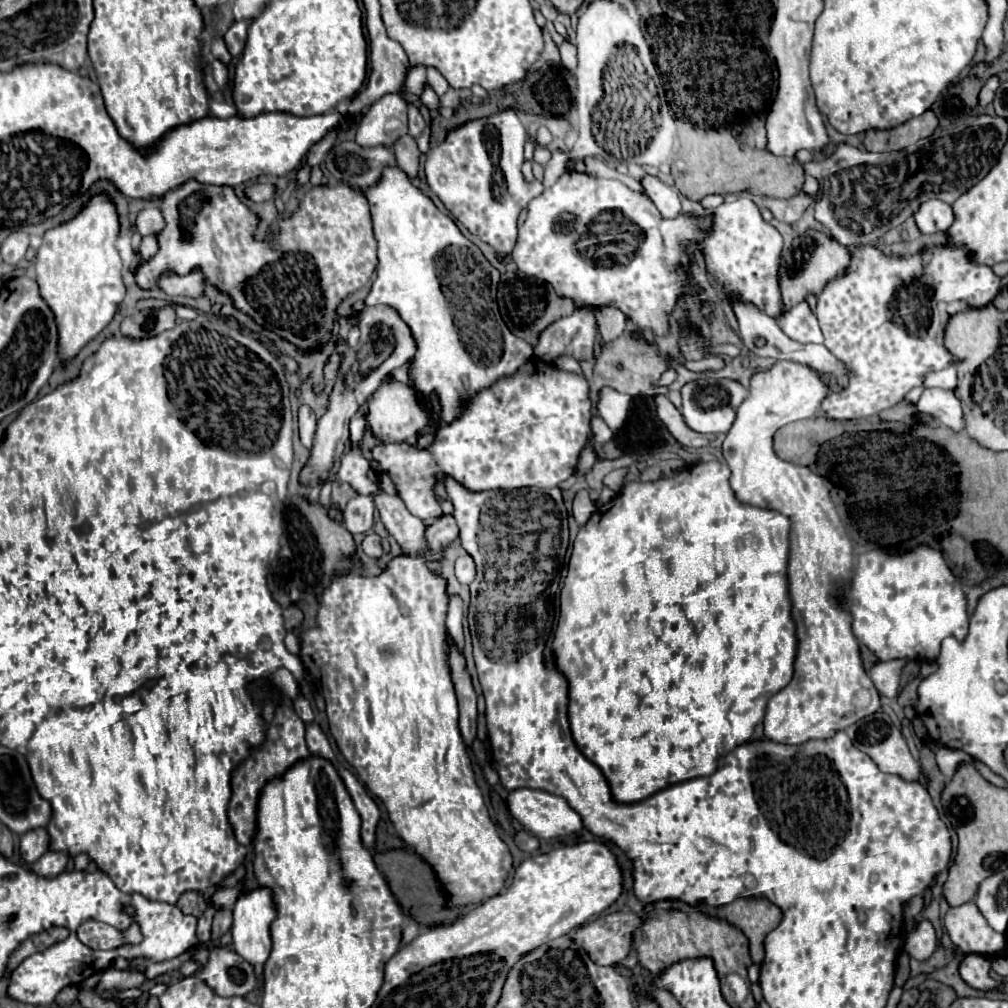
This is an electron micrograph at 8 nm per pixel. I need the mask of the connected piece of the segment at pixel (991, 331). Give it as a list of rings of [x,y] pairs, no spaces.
[[[989,303],[985,307],[969,307],[967,311],[961,311],[949,319],[945,331],[945,347],[953,353],[955,359],[961,359],[957,365],[959,373],[977,373],[979,365],[983,365],[997,351],[1003,325],[1001,315],[1003,313],[993,303]]]

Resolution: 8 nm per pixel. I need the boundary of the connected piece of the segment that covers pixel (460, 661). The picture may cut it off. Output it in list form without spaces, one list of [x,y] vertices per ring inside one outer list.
[[[449,639],[449,645],[451,645],[449,667],[453,673],[453,683],[455,683],[457,701],[459,701],[459,731],[461,731],[465,745],[471,747],[471,743],[477,737],[477,695],[473,691],[471,677],[467,673],[463,655],[459,655],[459,651],[453,647],[451,639]]]

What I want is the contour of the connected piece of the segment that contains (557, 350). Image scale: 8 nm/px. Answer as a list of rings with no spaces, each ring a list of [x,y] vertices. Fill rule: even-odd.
[[[581,305],[573,315],[551,323],[539,337],[535,355],[545,363],[555,363],[561,355],[571,355],[577,361],[593,359],[593,343],[597,337],[595,309]]]

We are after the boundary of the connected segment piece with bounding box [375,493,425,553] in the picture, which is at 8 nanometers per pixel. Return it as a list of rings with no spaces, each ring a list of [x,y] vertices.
[[[379,493],[375,495],[375,507],[379,509],[385,529],[397,539],[403,549],[409,553],[425,551],[425,523],[407,511],[401,497]]]

